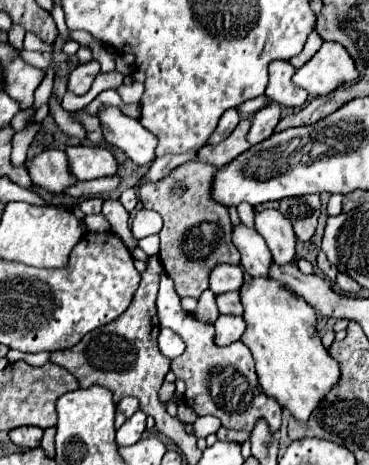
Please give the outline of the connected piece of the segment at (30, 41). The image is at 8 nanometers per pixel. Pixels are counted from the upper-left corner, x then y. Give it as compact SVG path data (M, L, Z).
M26 34L24 38L24 48L26 50L36 50L36 52L42 52L42 54L52 54L52 46L44 46L40 42L40 38L36 38L34 34Z

